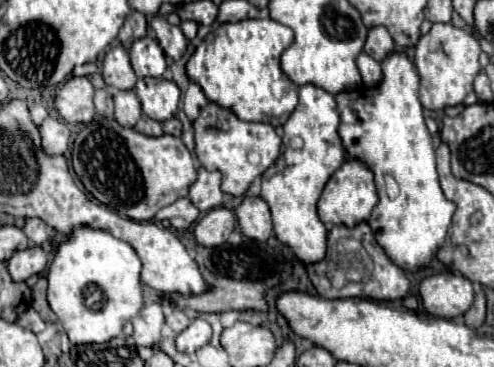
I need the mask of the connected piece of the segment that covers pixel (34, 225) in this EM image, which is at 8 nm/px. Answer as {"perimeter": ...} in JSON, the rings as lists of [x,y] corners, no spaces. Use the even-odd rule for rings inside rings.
{"perimeter":[[[27,219],[23,231],[25,231],[25,235],[29,237],[29,241],[33,245],[41,245],[49,237],[49,229],[47,229],[47,225],[41,219]]]}

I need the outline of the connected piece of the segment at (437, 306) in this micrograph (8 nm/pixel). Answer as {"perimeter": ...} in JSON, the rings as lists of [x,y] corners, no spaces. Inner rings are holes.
{"perimeter":[[[445,271],[421,279],[419,295],[427,313],[443,319],[453,319],[471,307],[473,285],[469,279]]]}

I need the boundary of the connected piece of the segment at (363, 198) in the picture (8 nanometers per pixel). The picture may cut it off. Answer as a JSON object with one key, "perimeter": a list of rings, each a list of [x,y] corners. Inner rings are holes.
{"perimeter":[[[345,161],[341,169],[337,169],[329,183],[325,185],[319,203],[317,203],[317,215],[323,223],[333,223],[333,225],[345,225],[345,227],[355,227],[361,221],[367,221],[373,207],[377,205],[377,189],[373,183],[373,173],[361,163],[361,161]]]}

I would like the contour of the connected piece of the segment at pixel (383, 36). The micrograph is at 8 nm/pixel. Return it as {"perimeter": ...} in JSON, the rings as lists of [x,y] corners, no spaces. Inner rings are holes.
{"perimeter":[[[371,27],[367,33],[367,41],[363,51],[377,61],[383,61],[391,51],[395,51],[395,43],[385,27]]]}

